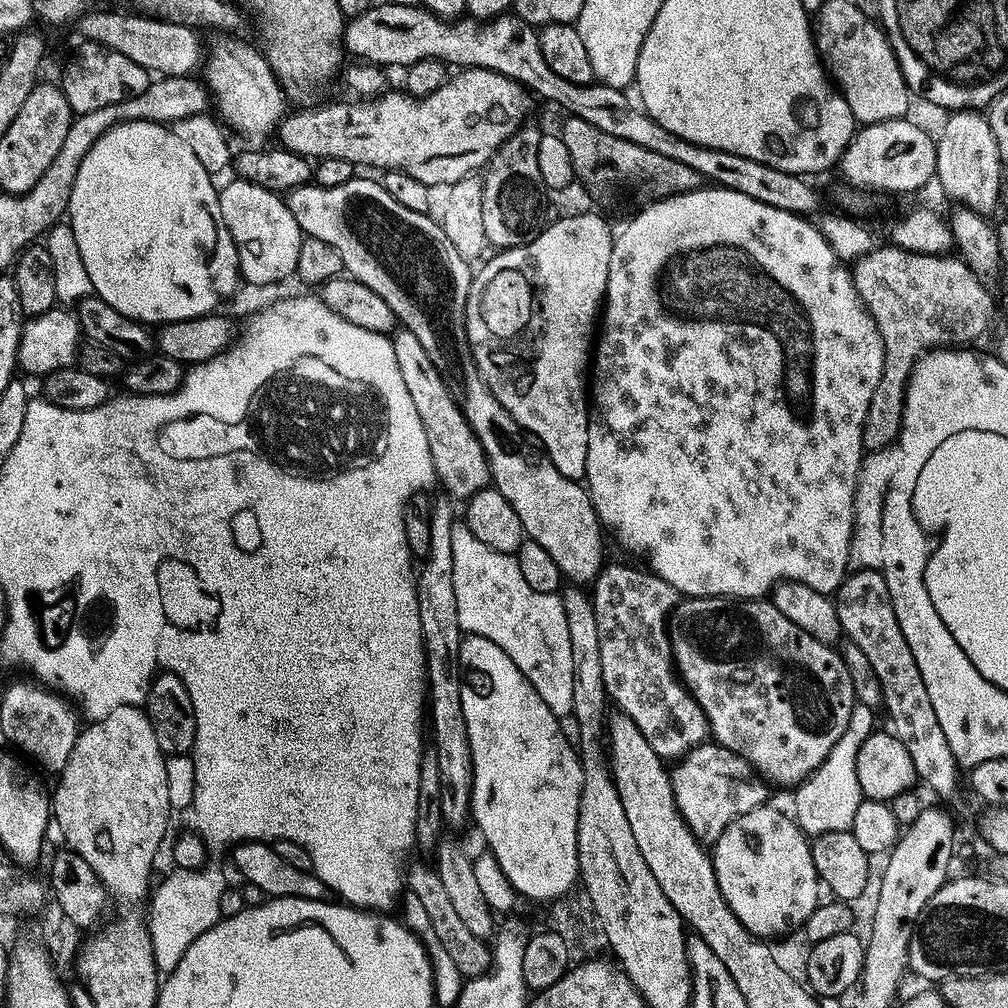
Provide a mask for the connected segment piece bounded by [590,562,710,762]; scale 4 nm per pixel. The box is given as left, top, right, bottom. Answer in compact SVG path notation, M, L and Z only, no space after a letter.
M605 563L591 585L590 595L598 622L598 642L602 650L602 678L607 699L611 703L613 700L615 707L625 712L634 722L634 726L638 726L638 730L646 734L646 742L654 746L661 758L672 762L709 739L708 719L704 717L704 712L692 697L692 693L685 688L684 681L680 679L676 665L672 662L668 617L680 603L682 594L655 572L640 568L631 568L628 564Z

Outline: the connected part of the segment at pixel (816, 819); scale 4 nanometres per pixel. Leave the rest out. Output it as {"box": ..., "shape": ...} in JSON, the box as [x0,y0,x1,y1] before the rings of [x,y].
{"box":[794,702,877,838],"shape":[[[859,702],[850,714],[850,722],[846,722],[846,730],[842,738],[826,754],[822,766],[814,770],[795,789],[796,812],[794,819],[800,825],[804,835],[815,838],[831,832],[847,832],[854,822],[854,814],[858,814],[858,806],[862,793],[858,786],[858,750],[862,750],[862,742],[877,727],[877,713],[870,706],[862,706]]]}

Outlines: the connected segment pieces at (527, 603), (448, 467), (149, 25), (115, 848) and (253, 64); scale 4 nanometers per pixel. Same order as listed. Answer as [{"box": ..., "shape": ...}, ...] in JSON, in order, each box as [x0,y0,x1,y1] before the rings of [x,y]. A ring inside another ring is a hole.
[{"box":[450,523,574,718],"shape":[[[453,523],[450,546],[454,546],[454,598],[458,598],[461,633],[490,638],[494,646],[502,646],[552,713],[558,718],[567,717],[574,702],[574,657],[570,654],[570,630],[566,630],[566,610],[560,596],[554,592],[538,594],[538,590],[530,590],[526,578],[522,578],[515,555],[494,550],[486,546],[486,542],[478,542],[467,523]]]},{"box":[394,334,490,498],"shape":[[[401,334],[400,337],[395,337],[394,343],[398,370],[402,370],[402,382],[406,382],[410,398],[414,398],[414,410],[418,410],[422,426],[426,430],[426,438],[430,442],[436,479],[450,495],[471,498],[475,492],[481,492],[490,484],[488,460],[484,457],[482,446],[466,422],[453,389],[452,392],[448,389],[449,381],[440,375],[435,360],[428,357],[418,338]]]},{"box":[78,10,204,76],"shape":[[[89,10],[78,20],[82,34],[80,36],[85,41],[97,42],[108,49],[124,54],[126,58],[130,58],[152,74],[189,76],[195,73],[195,69],[196,71],[199,69],[204,58],[204,49],[202,50],[199,33],[195,29],[133,13]]]},{"box":[50,704,174,908],"shape":[[[135,704],[118,706],[101,720],[91,721],[81,731],[66,766],[58,774],[60,781],[56,784],[56,793],[53,791],[50,796],[50,812],[55,827],[56,824],[60,827],[68,843],[65,845],[90,862],[90,870],[98,874],[109,897],[124,908],[136,908],[150,896],[148,883],[152,880],[156,847],[168,832],[168,815],[172,816],[174,812],[167,794],[166,764],[147,711]]]},{"box":[202,38,286,136],"shape":[[[220,38],[212,53],[207,53],[202,64],[203,83],[214,101],[214,108],[220,111],[219,119],[228,128],[244,136],[268,136],[271,132],[273,135],[286,112],[282,85],[261,51],[255,52],[250,45],[232,39],[236,38]]]}]

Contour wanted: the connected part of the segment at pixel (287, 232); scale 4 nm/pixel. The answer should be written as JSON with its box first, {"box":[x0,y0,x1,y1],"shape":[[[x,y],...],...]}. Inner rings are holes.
{"box":[219,178,302,284],"shape":[[[232,178],[225,188],[219,189],[219,194],[222,218],[226,222],[226,230],[230,230],[230,238],[238,254],[239,275],[243,279],[245,276],[252,284],[276,284],[288,275],[291,277],[298,266],[302,233],[298,222],[294,222],[294,214],[290,214],[287,203],[277,193],[239,178]]]}

